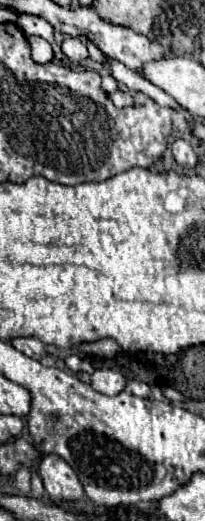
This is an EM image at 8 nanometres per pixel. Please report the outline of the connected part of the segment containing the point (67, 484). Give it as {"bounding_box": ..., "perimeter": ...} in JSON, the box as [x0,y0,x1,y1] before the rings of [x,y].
{"bounding_box":[38,456,84,502],"perimeter":[[[42,456],[38,474],[42,476],[46,494],[52,502],[80,502],[80,498],[84,498],[84,488],[76,472],[60,456]]]}

